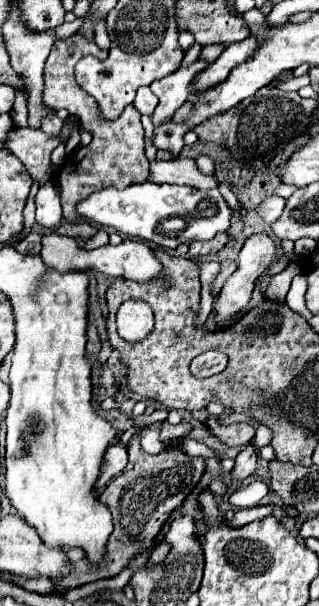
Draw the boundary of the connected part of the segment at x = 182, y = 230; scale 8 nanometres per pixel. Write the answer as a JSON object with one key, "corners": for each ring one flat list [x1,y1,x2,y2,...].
{"corners":[[152,181,126,189,96,191,78,203,76,213,90,223,114,227,124,237,146,239,166,249,176,249,180,243,192,243,194,239,212,239,218,231,230,227,230,207,218,189,200,191,188,185,158,185]]}

